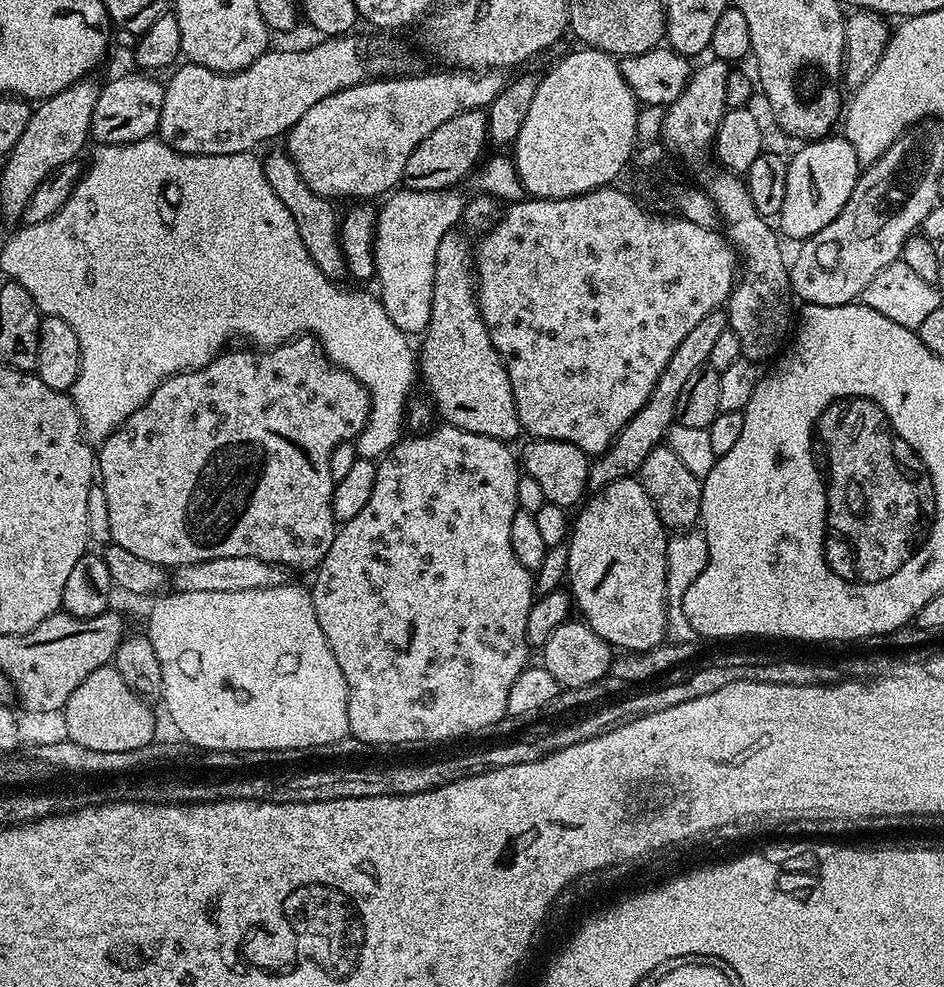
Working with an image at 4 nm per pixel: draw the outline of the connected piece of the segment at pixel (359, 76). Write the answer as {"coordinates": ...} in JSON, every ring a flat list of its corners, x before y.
{"coordinates":[[349,34,347,36,334,36,331,38,321,39,321,44,316,44,313,48,304,48,301,52,275,52,269,50,263,52,254,63,246,66,237,72,215,72,206,66,198,66,191,62,184,62,175,69,176,73,172,76,172,81,164,84,164,97,162,98,162,116,160,118,160,127,158,129,159,139,164,141,166,146,170,146,175,152,182,154,190,154,191,156,221,156,222,154,238,154,239,152,252,152,256,150,263,140,272,140,275,136,283,137,298,122,298,118,302,118,302,114,306,114,306,110,310,110,310,106,314,106,314,102,322,102,322,98,326,98,335,92,346,90,350,86,358,86,369,80,379,80,381,78,399,78,413,71,412,62,409,59,410,52,406,45,400,40,387,40,387,35,372,34,376,36,356,36,357,34]]}

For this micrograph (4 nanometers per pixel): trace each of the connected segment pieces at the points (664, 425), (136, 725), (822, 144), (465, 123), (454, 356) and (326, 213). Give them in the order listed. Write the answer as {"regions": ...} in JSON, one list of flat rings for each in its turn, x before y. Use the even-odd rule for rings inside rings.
{"regions":[[[717,310,706,314,682,342,678,342,678,350,670,354,670,362,666,362,666,370,658,378,646,406,622,426,620,433,616,435,616,440,610,445,605,452,591,461,588,470,588,492,595,494,602,491,610,482,627,480,635,477,640,471,642,462,646,462,646,454,650,450,661,447,662,441,667,437,669,428,672,427,676,419,676,403,678,394,682,394,682,385,687,382,702,365,708,363,710,358,710,349,715,345,716,340,723,332,729,331,728,313,724,310]],[[105,666,94,670,74,694,64,703,62,717,67,739,86,746,86,750,107,752,133,752,153,743,156,720,145,701,136,695,117,674,115,667]],[[829,134,822,140,800,146,788,160,786,198,782,198,779,231,795,242,803,242,818,234,822,226,830,226,830,222,838,218,842,206,846,206,850,194,854,194,861,171,862,165,858,154,854,154,854,146,850,146,842,134]],[[475,108,454,114,454,118,442,122,434,134,426,134,426,138,418,142,414,154,410,154,410,159,406,161,403,187,412,188,415,192,441,192,444,188,457,187,460,179,464,175,467,177,481,163,485,155,484,144,488,143,487,111]],[[456,230,447,232,442,242,438,242,430,322,428,329,422,334,421,340,424,341,421,342,420,348,418,344,418,376,422,384,424,380,424,388,429,396,427,399,445,423,466,430,468,433,482,434,483,437,494,438,508,444,522,432,517,406,504,360,498,354,494,342,490,342,490,334,486,330,483,318,480,317,474,279,473,249,470,244,468,248,467,240,458,233]],[[287,151,272,152,268,157,265,155,262,163,266,182,270,182,274,194,282,198,282,206,286,206,286,210,290,210,291,216,294,217,294,222,298,222,302,246,306,246,310,258,314,258,314,266,318,266,318,270,322,270,322,274,326,274,328,280,343,281,346,276,346,265,344,251,340,248,340,220,338,212,336,216,335,210,332,209,333,201,327,196,314,194,314,190,310,190,310,186,302,182,302,174,298,174,298,166,294,166]]]}

